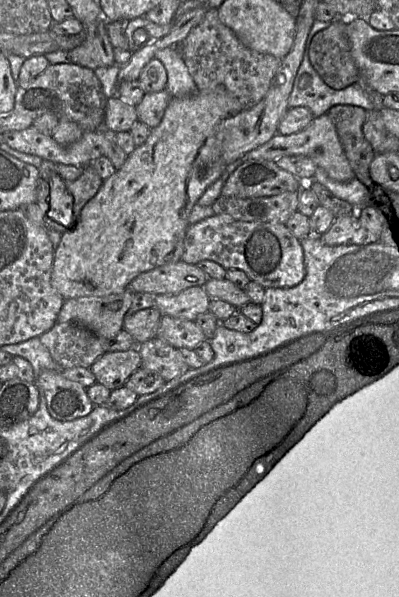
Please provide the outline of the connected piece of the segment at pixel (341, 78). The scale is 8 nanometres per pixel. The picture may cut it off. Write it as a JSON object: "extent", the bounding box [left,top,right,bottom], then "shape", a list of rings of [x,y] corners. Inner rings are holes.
{"extent":[307,18,360,90],"shape":[[[346,18],[317,32],[307,47],[313,68],[331,88],[340,90],[360,80],[351,54]]]}

